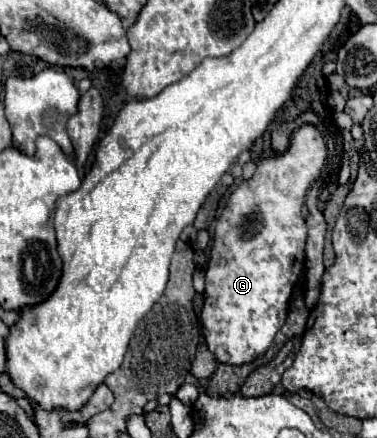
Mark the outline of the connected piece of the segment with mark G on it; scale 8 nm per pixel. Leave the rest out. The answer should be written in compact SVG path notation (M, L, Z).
M303 125L291 135L291 145L285 153L257 163L257 171L249 181L241 181L231 193L221 217L215 225L211 259L207 265L205 305L201 311L203 335L209 351L219 363L243 365L253 363L273 343L281 323L287 319L287 307L293 287L303 275L305 267L305 239L307 227L303 219L305 193L319 177L319 131L313 125Z

